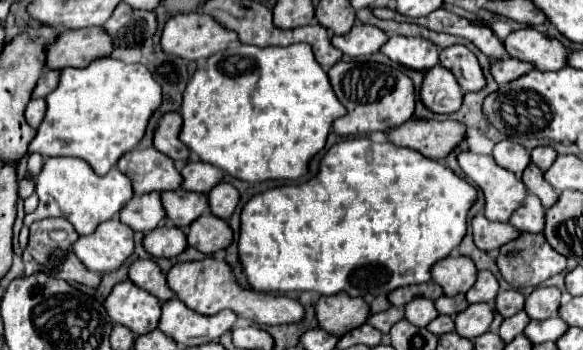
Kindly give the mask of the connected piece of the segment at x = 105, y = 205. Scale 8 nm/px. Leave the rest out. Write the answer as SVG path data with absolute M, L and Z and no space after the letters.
M76 157L46 159L36 179L36 193L40 197L40 205L34 212L25 215L23 224L30 226L40 219L64 217L74 225L78 235L90 235L98 223L112 219L134 195L130 179L116 167L110 169L110 173L106 175L96 175L86 161Z

